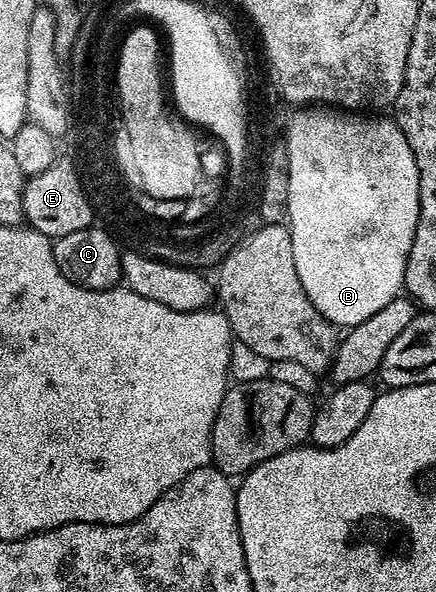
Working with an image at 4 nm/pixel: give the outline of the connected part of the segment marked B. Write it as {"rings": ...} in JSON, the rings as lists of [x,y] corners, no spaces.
{"rings":[[[308,105],[308,106],[305,106],[305,107],[304,107],[304,108],[303,108],[303,109],[300,109],[300,110],[297,110],[297,111],[300,111],[300,112],[298,112],[298,113],[297,113],[297,115],[296,115],[296,116],[294,116],[294,117],[293,117],[293,119],[292,119],[292,120],[290,120],[290,121],[289,121],[289,123],[288,123],[288,133],[287,133],[287,132],[286,132],[286,140],[287,140],[287,151],[288,151],[288,179],[289,179],[289,185],[288,185],[288,205],[287,205],[287,218],[286,218],[286,226],[287,226],[287,228],[288,228],[288,232],[289,232],[289,233],[290,233],[290,234],[292,234],[292,244],[293,244],[293,245],[294,245],[294,269],[298,269],[298,281],[302,281],[302,289],[306,289],[306,297],[310,297],[310,301],[314,301],[314,309],[318,309],[318,313],[322,313],[322,314],[323,314],[323,315],[324,315],[324,316],[325,316],[325,317],[326,317],[326,318],[327,318],[327,319],[328,319],[328,320],[329,320],[329,321],[330,321],[330,322],[332,322],[332,323],[333,323],[333,325],[335,325],[335,326],[336,326],[336,327],[337,327],[337,328],[340,328],[340,329],[347,329],[347,328],[349,328],[349,327],[353,327],[353,326],[354,326],[354,325],[358,325],[358,324],[359,324],[359,323],[361,323],[361,322],[362,322],[362,321],[366,321],[366,317],[374,317],[374,313],[378,313],[378,309],[382,309],[382,308],[384,308],[384,307],[385,307],[385,305],[390,305],[390,301],[394,301],[394,300],[395,300],[395,299],[396,299],[396,298],[397,298],[397,297],[398,297],[398,296],[399,296],[399,295],[400,295],[400,294],[401,294],[401,291],[402,291],[402,288],[403,288],[403,285],[404,285],[404,274],[405,274],[405,273],[406,273],[406,261],[407,261],[407,260],[408,260],[408,258],[409,258],[409,257],[410,257],[410,245],[411,245],[411,244],[412,244],[412,242],[413,242],[413,241],[414,241],[414,237],[415,237],[415,236],[416,236],[416,226],[417,226],[417,225],[418,225],[418,217],[419,217],[419,216],[420,216],[420,186],[419,186],[419,185],[418,185],[418,177],[419,177],[419,176],[420,176],[420,174],[419,174],[419,173],[418,173],[418,165],[417,165],[417,164],[416,164],[416,162],[415,162],[415,161],[414,161],[414,153],[413,153],[413,152],[412,152],[412,150],[411,150],[411,149],[410,149],[410,145],[409,145],[409,144],[408,144],[408,142],[407,142],[407,141],[406,141],[406,137],[405,137],[405,136],[404,136],[404,134],[403,134],[403,133],[402,133],[402,129],[401,129],[401,128],[400,128],[400,126],[399,126],[399,125],[397,125],[397,123],[395,123],[395,122],[394,122],[394,121],[393,121],[393,120],[392,120],[392,119],[391,119],[391,118],[388,118],[388,119],[376,119],[376,118],[380,118],[380,117],[373,117],[373,116],[372,116],[372,115],[371,115],[371,114],[368,114],[368,113],[357,113],[357,112],[355,112],[355,111],[349,111],[349,110],[347,110],[347,109],[337,109],[337,108],[335,108],[335,107],[333,107],[333,106],[331,106],[331,105]]]}

